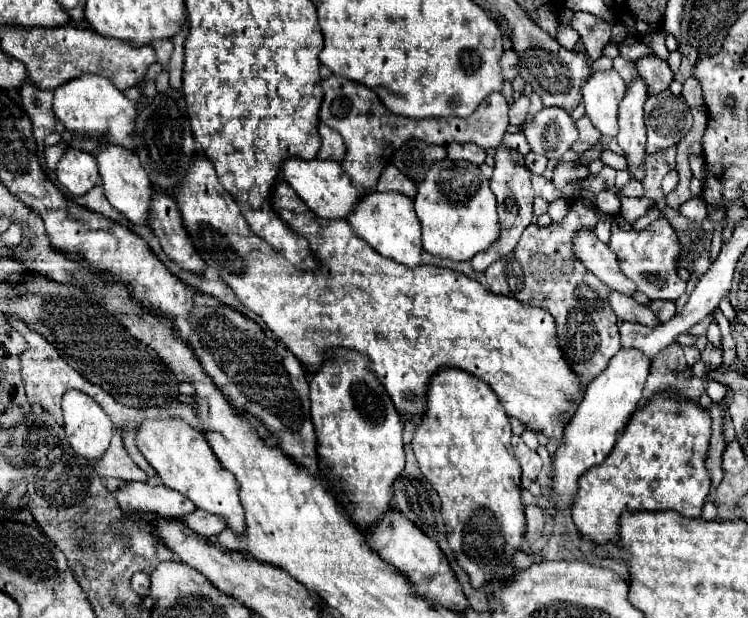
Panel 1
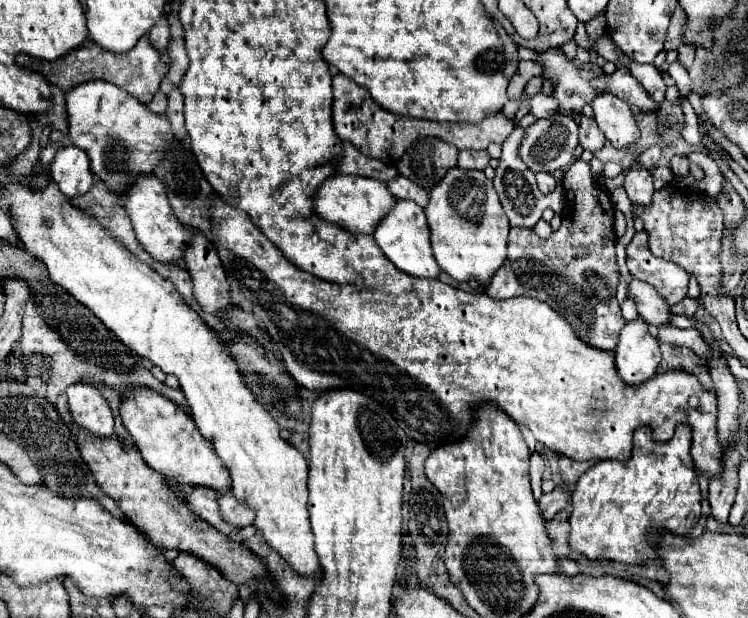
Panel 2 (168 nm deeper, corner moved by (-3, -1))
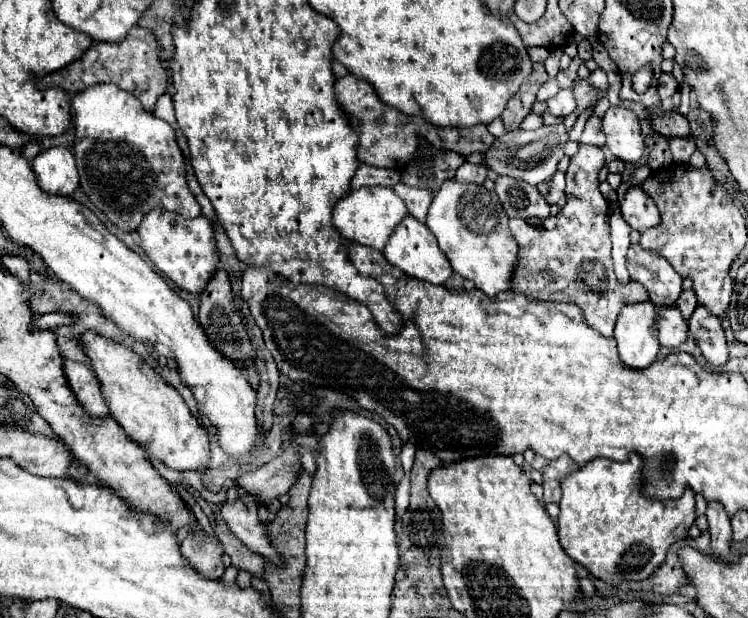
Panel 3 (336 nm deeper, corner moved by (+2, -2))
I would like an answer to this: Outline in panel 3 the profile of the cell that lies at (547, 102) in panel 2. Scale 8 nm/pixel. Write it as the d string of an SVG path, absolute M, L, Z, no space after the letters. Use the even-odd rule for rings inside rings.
M561 90L553 98L547 100L547 112L551 112L557 118L565 118L575 110L575 98L571 96L571 90Z

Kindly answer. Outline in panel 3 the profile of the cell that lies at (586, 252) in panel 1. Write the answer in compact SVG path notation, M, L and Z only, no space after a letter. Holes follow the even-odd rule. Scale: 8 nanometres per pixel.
M655 304L655 312L657 312L657 334L659 334L659 342L661 346L669 346L675 348L681 342L687 340L687 320L681 316L681 312L675 306L657 306Z

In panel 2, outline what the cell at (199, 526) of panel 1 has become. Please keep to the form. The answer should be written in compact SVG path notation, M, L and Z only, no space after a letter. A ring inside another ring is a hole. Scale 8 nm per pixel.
M232 491L224 493L224 497L220 497L220 511L224 515L224 519L236 527L246 527L252 525L256 519L256 513L250 507L244 507L242 503L238 503L236 495Z

